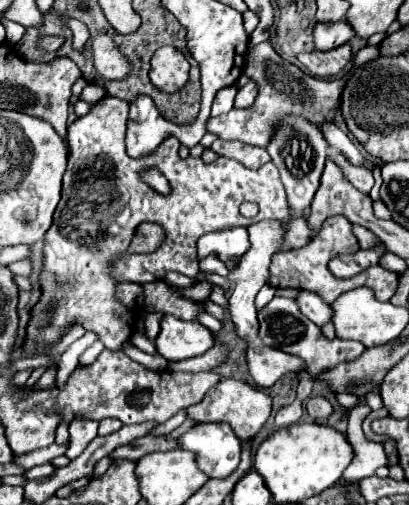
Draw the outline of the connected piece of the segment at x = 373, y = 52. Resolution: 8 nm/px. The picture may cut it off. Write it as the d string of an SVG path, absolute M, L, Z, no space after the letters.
M366 45L362 47L358 53L356 53L356 59L354 59L354 65L360 65L360 63L366 63L366 61L372 61L380 55L378 47L372 47L372 45Z

